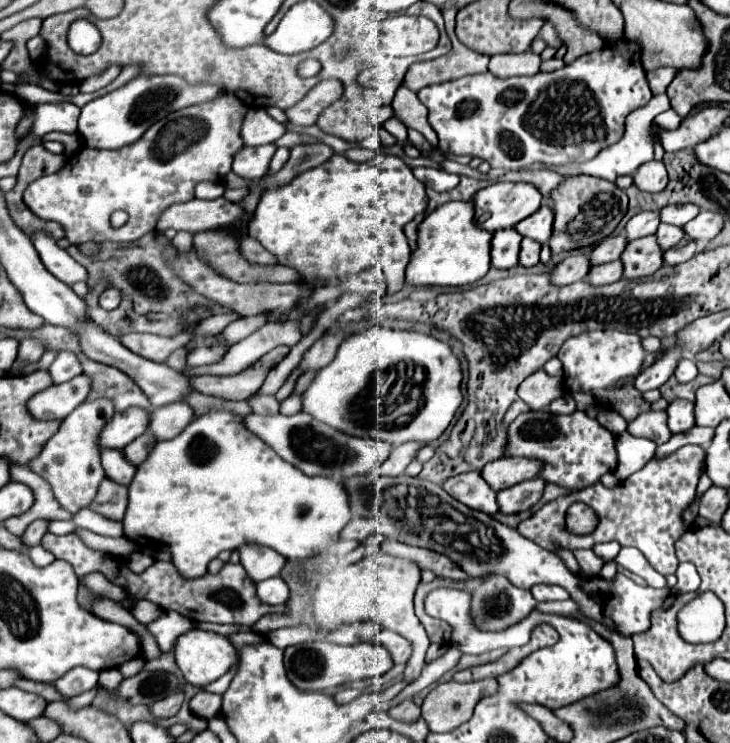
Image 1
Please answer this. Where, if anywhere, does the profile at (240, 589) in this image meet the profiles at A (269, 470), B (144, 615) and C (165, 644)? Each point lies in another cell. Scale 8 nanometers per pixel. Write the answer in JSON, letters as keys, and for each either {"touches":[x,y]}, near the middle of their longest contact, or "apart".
{"A":{"touches":[185,576]},"B":{"touches":[150,602]},"C":{"touches":[180,614]}}

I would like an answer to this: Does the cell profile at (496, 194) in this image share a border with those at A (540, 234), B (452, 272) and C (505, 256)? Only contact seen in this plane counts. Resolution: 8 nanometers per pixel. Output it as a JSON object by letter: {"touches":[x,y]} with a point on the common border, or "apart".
{"A":{"touches":[530,215]},"B":{"touches":[476,221]},"C":{"touches":[503,228]}}

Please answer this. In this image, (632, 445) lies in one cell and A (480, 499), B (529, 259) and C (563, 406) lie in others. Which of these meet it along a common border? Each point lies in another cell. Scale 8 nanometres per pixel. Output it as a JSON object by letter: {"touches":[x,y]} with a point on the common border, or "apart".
{"A":"apart","B":"apart","C":"apart"}

